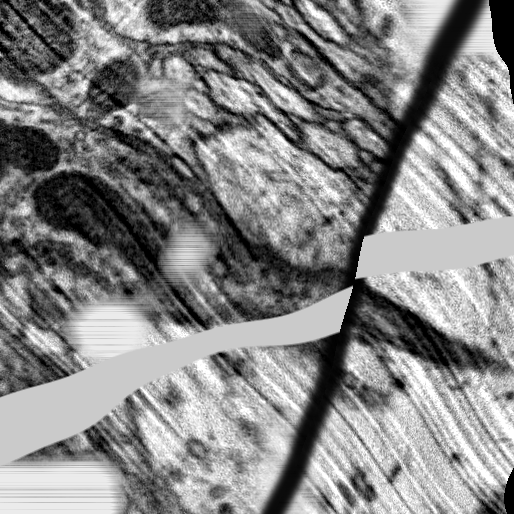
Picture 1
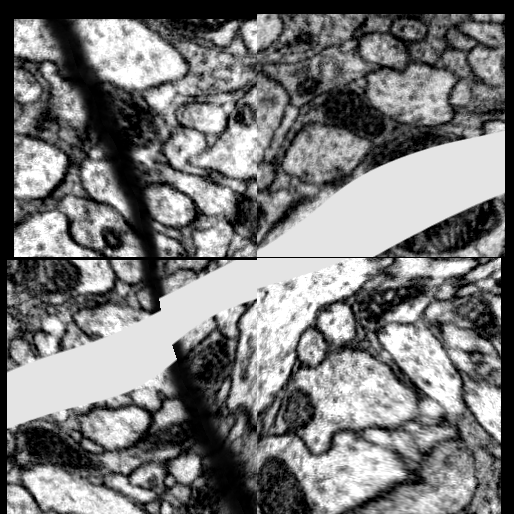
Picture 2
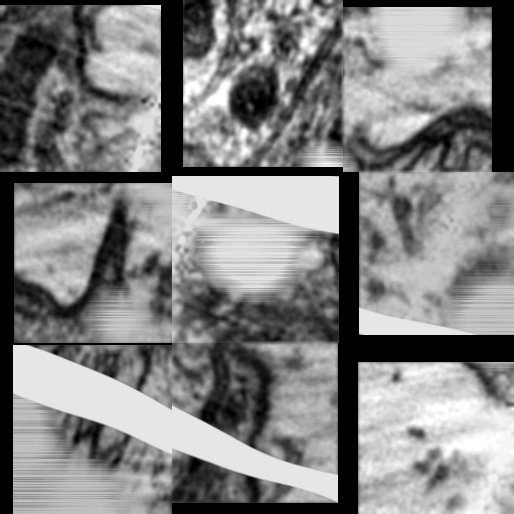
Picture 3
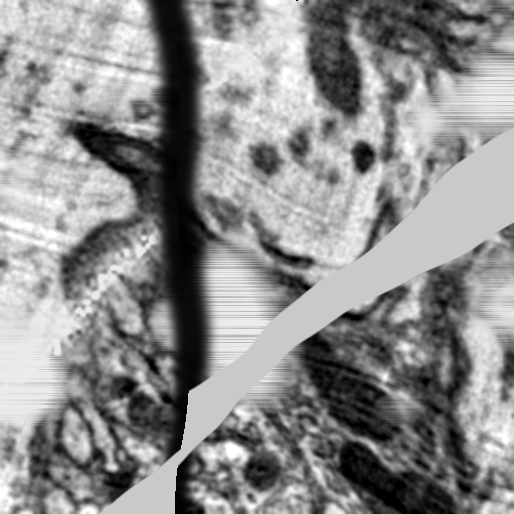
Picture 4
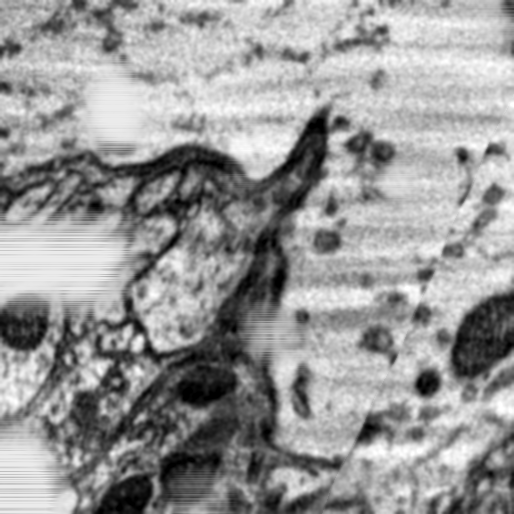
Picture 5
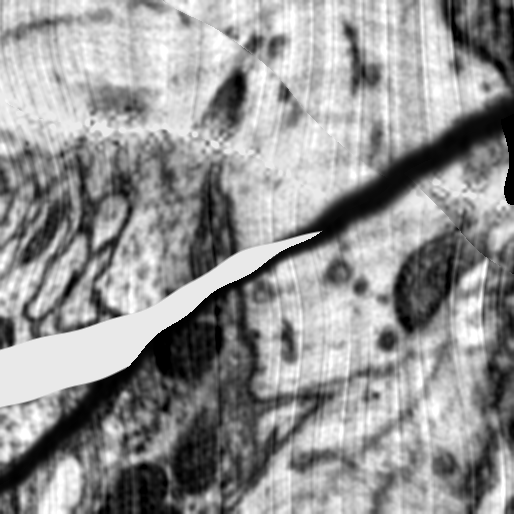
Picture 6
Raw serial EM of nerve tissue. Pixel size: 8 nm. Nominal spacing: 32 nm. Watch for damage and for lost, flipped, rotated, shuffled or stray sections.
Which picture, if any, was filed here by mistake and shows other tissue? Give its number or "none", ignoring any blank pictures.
2

